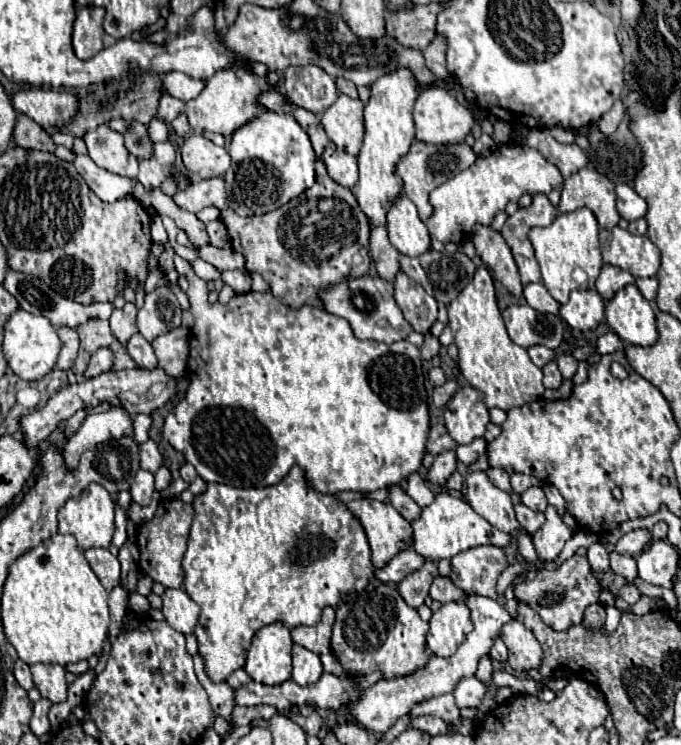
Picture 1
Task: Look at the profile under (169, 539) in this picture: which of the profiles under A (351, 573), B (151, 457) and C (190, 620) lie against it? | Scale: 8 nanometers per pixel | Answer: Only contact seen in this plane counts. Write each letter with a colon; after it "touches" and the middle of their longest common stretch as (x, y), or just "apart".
A: touches (186, 545)
B: apart
C: touches (173, 588)

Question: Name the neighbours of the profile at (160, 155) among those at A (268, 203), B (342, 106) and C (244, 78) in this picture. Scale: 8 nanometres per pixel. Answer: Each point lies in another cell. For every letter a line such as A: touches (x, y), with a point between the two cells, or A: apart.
A: apart
B: apart
C: apart

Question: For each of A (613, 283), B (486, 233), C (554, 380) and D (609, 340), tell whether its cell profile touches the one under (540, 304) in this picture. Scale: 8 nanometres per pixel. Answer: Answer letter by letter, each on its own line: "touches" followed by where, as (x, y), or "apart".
A: apart
B: touches (522, 294)
C: apart
D: apart

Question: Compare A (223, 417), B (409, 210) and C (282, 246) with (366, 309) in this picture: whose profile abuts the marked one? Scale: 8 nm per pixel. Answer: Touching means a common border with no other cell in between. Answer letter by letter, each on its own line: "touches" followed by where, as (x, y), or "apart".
A: touches (353, 330)
B: apart
C: touches (335, 284)

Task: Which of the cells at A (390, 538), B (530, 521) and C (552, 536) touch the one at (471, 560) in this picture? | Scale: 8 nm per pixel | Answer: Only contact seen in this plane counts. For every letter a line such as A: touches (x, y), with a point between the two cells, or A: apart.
A: apart
B: apart
C: apart

